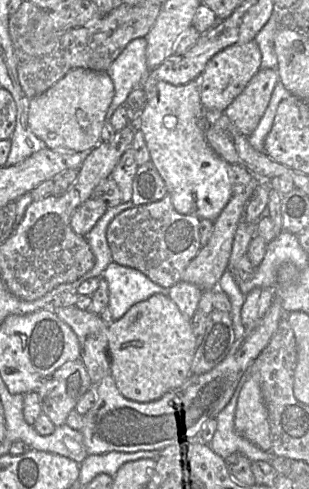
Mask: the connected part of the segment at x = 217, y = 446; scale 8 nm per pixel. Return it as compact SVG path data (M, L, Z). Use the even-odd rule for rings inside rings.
M249 367L241 378L231 400L217 415L217 430L209 446L215 453L224 459L233 453L241 453L251 462L267 461L271 463L276 455L274 455L271 450L263 451L244 437L240 436L236 432L234 426L235 410L239 393L250 375L251 368Z

